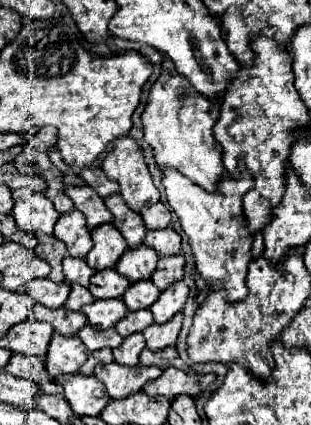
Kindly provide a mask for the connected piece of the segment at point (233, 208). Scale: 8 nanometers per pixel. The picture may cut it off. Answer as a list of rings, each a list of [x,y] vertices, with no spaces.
[[[175,169],[163,171],[163,187],[169,205],[177,213],[185,235],[189,237],[197,271],[207,281],[207,285],[215,289],[225,289],[229,301],[241,301],[247,295],[247,265],[251,263],[251,243],[253,237],[247,233],[247,225],[243,225],[243,195],[253,187],[253,181],[245,175],[239,179],[223,177],[219,181],[219,189],[215,193],[203,191],[199,185],[183,177],[183,173]]]

